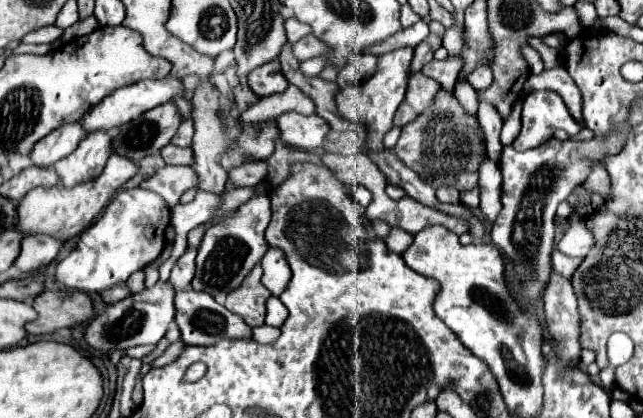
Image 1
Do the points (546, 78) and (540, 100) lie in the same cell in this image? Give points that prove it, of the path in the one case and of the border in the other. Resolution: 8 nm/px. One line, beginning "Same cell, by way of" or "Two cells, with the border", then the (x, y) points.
Two cells, with the border (524, 96), (532, 93), (532, 91), (555, 91), (564, 100), (570, 115), (578, 122), (581, 130)

